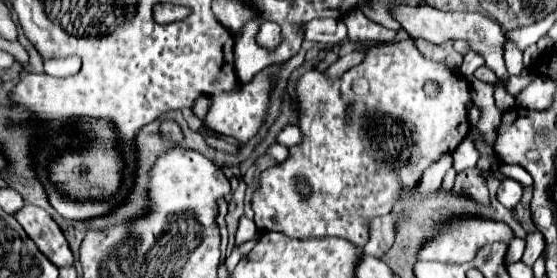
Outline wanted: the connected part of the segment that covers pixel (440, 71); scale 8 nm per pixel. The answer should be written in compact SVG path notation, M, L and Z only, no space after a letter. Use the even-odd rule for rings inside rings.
M403 39L403 41L395 41L395 43L383 43L381 47L371 47L369 53L367 53L367 59L363 63L359 63L357 67L345 71L341 77L337 79L329 79L325 73L321 73L319 69L311 69L307 71L307 75L303 75L297 83L297 97L301 101L301 117L299 117L299 127L305 135L303 143L297 145L297 147L291 147L291 155L285 163L277 165L277 167L271 167L267 169L263 175L261 175L261 181L259 181L259 187L253 195L253 211L255 211L255 225L259 229L267 229L267 231L281 231L289 237L325 237L325 235L335 235L335 237L345 237L349 239L351 243L363 247L367 241L369 241L369 223L373 217L381 217L385 213L389 213L393 209L393 205L397 203L397 199L401 197L403 191L409 191L409 189L415 189L421 181L421 175L423 171L433 165L441 155L445 153L453 153L461 143L463 139L467 137L467 131L469 131L469 121L467 121L467 105L471 103L471 89L469 89L469 83L465 81L465 77L461 73L455 73L455 71L449 71L443 63L437 63L437 61L431 61L431 59L425 59L419 49L415 47L413 39ZM427 81L435 81L439 85L439 91L437 91L437 97L427 97L425 91L423 91L423 85ZM295 175L303 175L311 187L313 187L313 195L309 199L301 199L299 193L295 191L295 185L293 185L293 177Z

